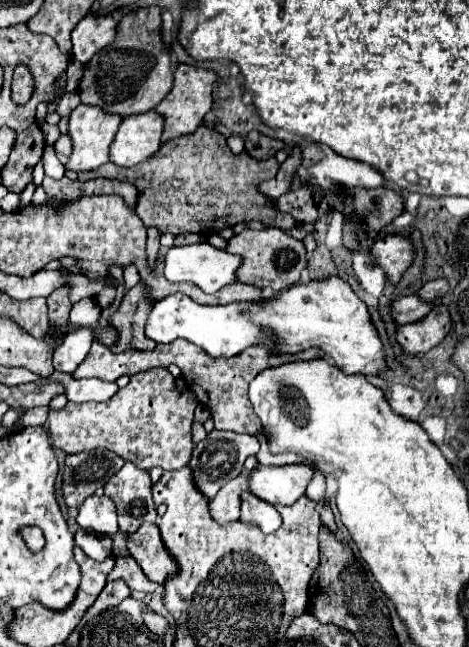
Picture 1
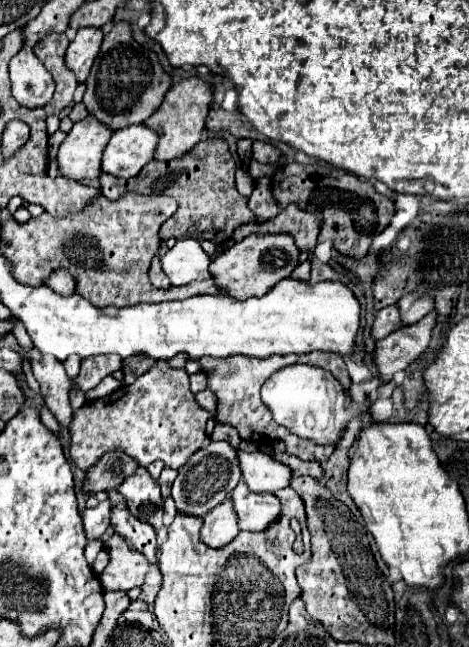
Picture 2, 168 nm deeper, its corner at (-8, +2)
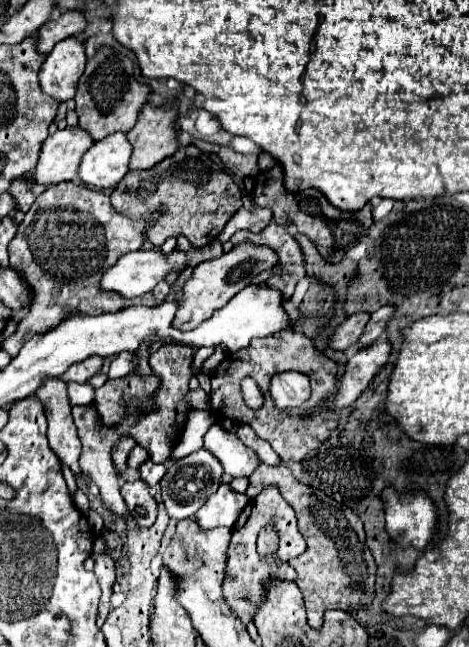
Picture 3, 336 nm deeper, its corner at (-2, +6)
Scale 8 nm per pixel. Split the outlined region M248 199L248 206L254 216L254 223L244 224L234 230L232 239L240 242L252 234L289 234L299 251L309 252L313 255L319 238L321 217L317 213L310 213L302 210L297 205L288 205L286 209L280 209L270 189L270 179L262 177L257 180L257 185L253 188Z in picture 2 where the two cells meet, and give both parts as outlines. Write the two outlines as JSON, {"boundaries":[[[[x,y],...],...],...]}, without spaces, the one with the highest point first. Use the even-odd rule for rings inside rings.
{"boundaries":[[[[268,177],[258,179],[253,190],[248,199],[248,206],[254,216],[254,223],[272,220],[281,209],[278,207],[275,198],[272,197],[270,179]]],[[[297,205],[281,209],[272,220],[248,223],[234,230],[232,239],[240,242],[252,234],[289,234],[299,251],[313,255],[319,238],[321,217],[317,213],[302,210]]]]}

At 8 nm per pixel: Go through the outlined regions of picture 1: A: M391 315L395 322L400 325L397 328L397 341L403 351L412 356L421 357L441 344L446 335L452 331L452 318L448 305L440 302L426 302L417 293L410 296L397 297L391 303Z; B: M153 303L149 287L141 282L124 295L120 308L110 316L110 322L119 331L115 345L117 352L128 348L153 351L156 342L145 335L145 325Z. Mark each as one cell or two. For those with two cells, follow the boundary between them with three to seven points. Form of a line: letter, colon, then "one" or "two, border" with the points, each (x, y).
A: two, border (437, 302), (420, 319), (400, 325)
B: one

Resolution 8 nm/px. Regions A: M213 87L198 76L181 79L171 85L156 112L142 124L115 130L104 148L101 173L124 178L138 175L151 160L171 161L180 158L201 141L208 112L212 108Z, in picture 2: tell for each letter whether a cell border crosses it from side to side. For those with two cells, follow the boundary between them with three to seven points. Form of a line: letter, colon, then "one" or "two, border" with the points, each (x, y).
A: two, border (143, 122), (157, 136), (153, 159)

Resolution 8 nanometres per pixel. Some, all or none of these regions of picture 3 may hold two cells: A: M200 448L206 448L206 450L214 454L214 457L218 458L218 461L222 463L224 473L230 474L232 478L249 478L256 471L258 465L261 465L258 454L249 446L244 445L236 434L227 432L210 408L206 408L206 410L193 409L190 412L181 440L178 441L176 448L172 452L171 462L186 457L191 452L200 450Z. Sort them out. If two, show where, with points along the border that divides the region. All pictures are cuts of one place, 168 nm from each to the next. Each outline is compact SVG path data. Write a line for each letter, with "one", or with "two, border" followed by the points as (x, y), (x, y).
A: two, border (220, 422), (216, 422), (205, 433), (203, 436), (203, 447)

